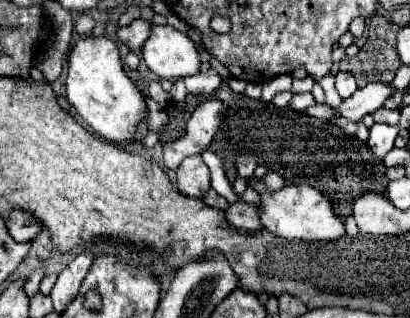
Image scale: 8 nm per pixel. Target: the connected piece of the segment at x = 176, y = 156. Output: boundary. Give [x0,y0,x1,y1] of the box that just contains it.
[164,100,224,170]

